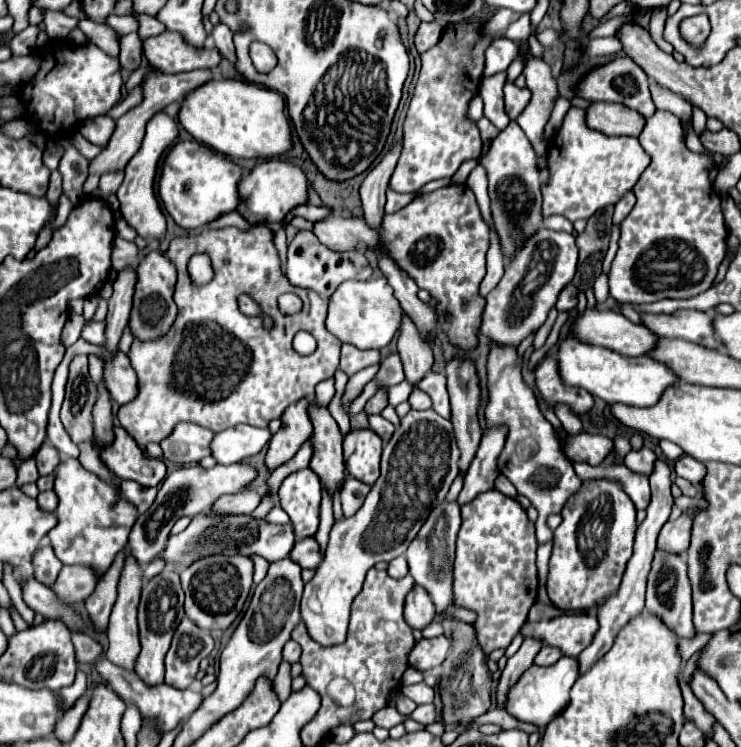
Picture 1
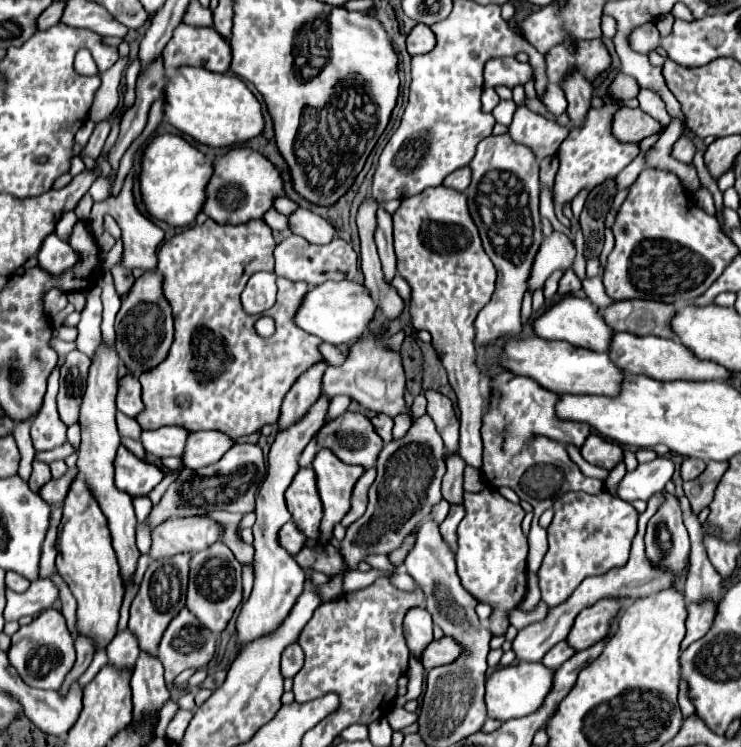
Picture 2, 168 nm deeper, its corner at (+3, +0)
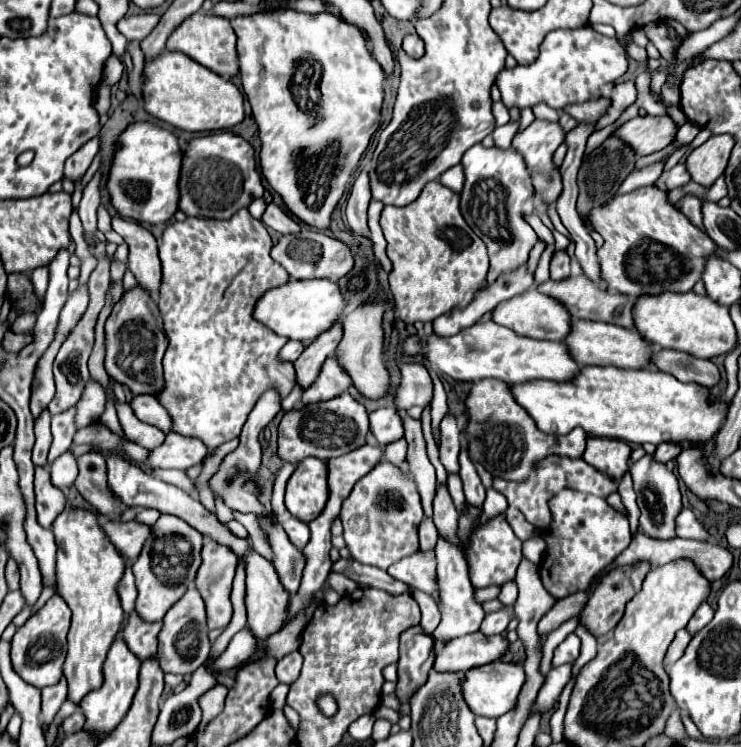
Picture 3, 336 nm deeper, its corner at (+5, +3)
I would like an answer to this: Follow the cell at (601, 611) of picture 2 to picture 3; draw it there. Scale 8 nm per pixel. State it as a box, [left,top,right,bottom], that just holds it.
[579,562,649,638]

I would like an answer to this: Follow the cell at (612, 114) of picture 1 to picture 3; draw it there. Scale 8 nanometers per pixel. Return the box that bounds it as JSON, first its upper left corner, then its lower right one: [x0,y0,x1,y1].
[611,116,677,156]

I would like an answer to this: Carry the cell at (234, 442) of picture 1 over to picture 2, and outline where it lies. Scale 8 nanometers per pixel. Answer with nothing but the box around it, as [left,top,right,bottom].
[181,431,233,471]

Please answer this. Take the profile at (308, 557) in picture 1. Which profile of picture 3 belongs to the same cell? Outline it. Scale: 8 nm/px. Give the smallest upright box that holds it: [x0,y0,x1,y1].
[331,558,409,594]

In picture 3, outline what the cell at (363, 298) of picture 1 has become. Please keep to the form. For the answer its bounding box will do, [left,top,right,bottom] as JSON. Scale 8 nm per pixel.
[255,280,345,340]

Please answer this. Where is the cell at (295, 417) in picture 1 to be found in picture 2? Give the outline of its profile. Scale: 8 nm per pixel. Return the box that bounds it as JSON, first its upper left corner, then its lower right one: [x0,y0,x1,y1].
[279,361,329,429]

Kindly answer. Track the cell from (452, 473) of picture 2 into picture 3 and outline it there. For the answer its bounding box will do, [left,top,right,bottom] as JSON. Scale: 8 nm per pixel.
[433,484,459,544]

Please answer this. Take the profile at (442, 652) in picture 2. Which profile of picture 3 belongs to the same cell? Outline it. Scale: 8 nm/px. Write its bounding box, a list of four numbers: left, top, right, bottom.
[433,632,507,672]

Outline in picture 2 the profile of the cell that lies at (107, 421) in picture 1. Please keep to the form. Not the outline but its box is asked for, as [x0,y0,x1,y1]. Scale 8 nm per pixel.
[77,345,139,583]

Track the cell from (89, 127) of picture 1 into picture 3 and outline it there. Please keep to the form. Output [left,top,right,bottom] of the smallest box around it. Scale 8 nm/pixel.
[65,136,99,180]

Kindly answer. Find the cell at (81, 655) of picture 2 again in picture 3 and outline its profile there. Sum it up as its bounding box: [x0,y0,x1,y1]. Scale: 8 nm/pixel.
[41,676,67,724]

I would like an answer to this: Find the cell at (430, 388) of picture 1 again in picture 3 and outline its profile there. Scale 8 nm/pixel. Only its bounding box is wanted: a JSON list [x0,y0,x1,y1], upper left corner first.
[439,412,459,472]

